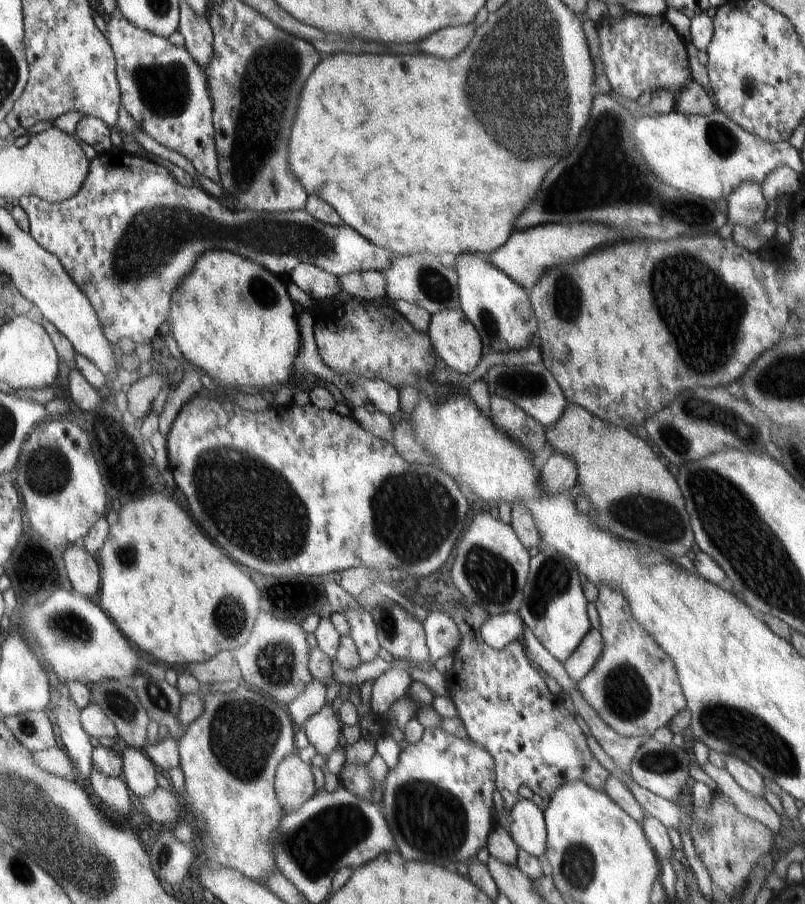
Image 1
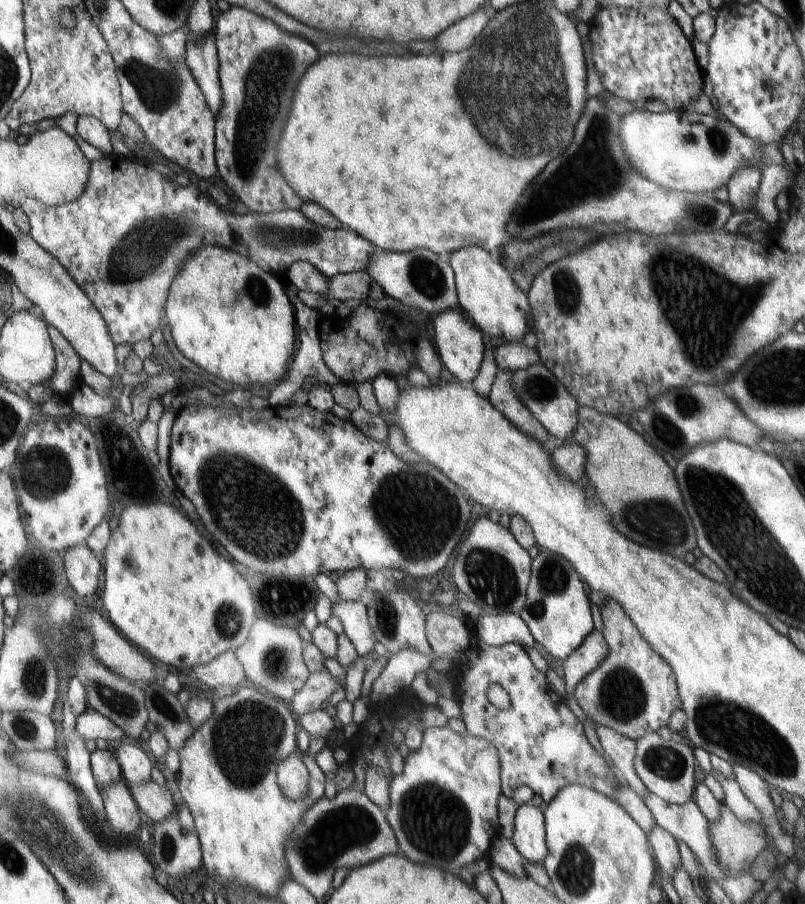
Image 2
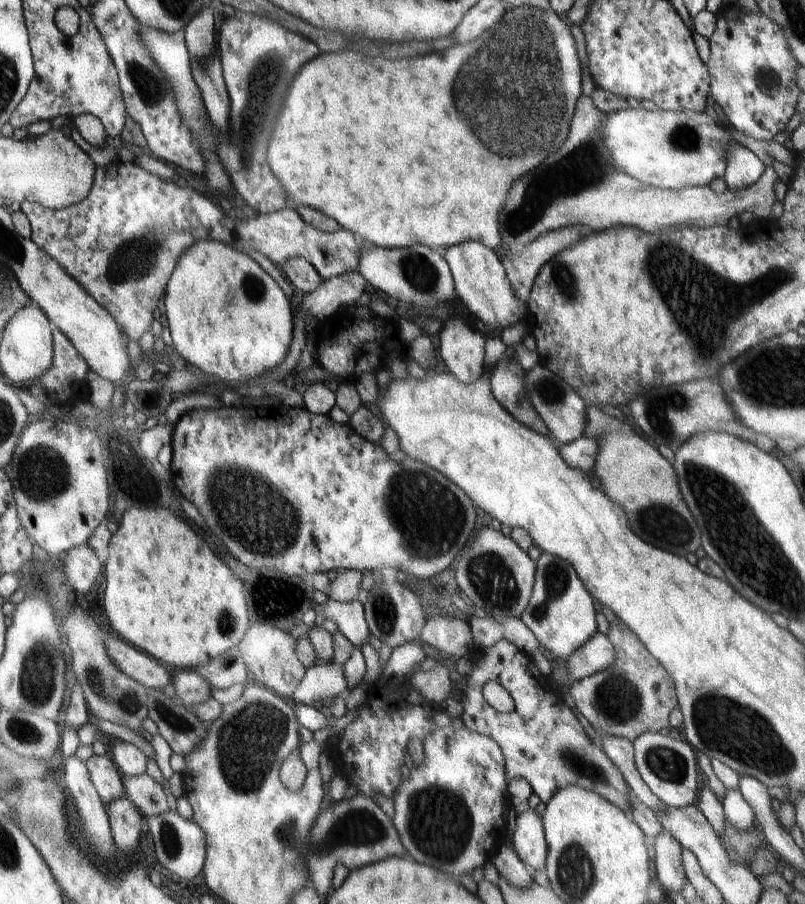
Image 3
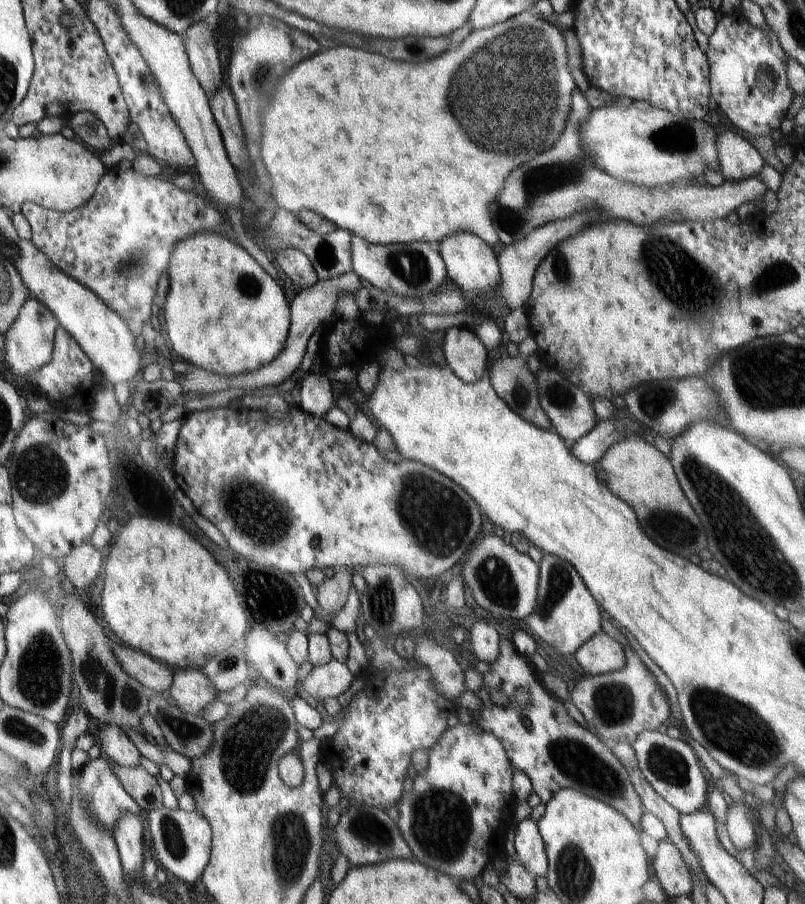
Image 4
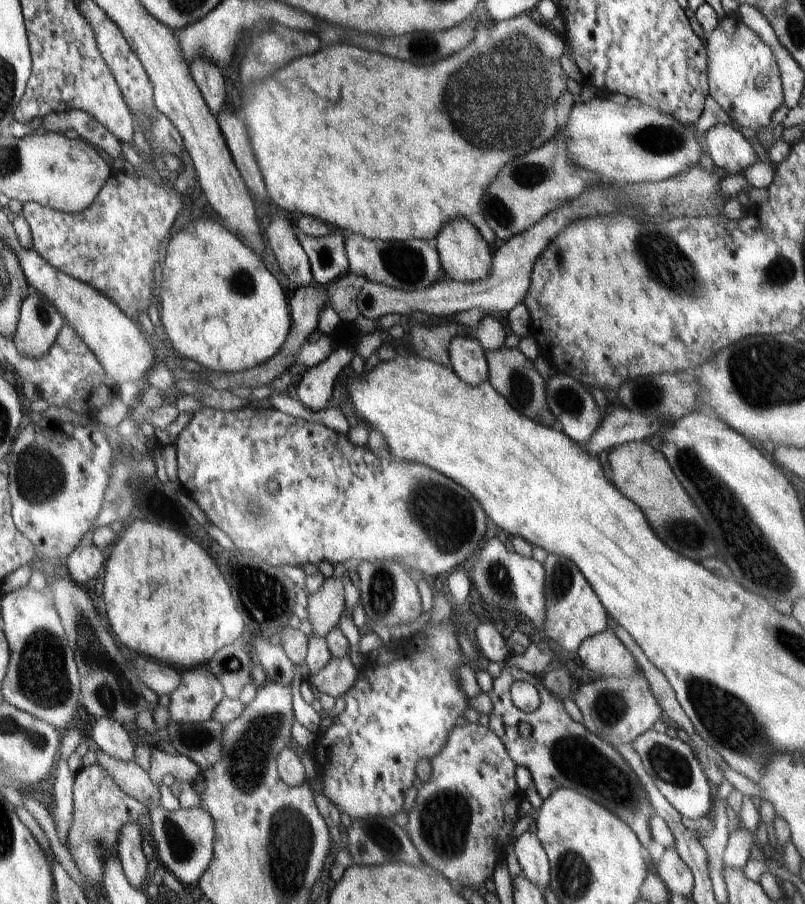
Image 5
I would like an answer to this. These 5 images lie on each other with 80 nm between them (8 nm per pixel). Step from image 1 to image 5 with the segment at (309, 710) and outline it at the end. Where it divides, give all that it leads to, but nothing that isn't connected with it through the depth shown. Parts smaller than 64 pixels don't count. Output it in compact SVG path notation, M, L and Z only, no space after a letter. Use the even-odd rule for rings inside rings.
M332 657L321 669L308 676L307 682L320 693L340 698L355 683L357 668L348 657Z

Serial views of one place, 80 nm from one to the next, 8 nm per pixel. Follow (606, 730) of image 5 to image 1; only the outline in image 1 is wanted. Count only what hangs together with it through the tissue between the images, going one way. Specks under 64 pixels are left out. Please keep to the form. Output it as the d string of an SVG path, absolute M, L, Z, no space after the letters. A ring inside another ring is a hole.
M608 584L598 586L595 601L600 618L603 651L592 670L577 682L584 700L610 728L623 737L652 737L662 726L687 708L675 662L632 616L622 592Z

